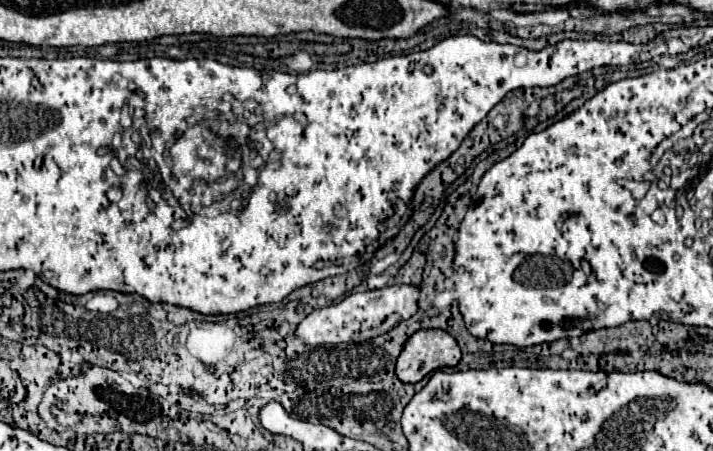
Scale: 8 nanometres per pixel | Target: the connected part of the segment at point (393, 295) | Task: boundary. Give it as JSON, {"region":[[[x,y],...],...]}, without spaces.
{"region":[[[391,285],[383,289],[353,293],[345,297],[341,303],[315,309],[311,315],[307,315],[295,335],[309,346],[338,345],[340,343],[362,343],[369,341],[377,335],[383,335],[399,325],[401,319],[409,319],[417,313],[417,299],[419,299],[421,287],[417,285]]]}

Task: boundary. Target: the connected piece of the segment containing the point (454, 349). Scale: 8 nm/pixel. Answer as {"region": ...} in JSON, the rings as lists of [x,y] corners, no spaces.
{"region":[[[421,329],[409,337],[397,359],[397,377],[403,383],[417,383],[439,367],[455,367],[461,361],[457,341],[441,329]]]}

